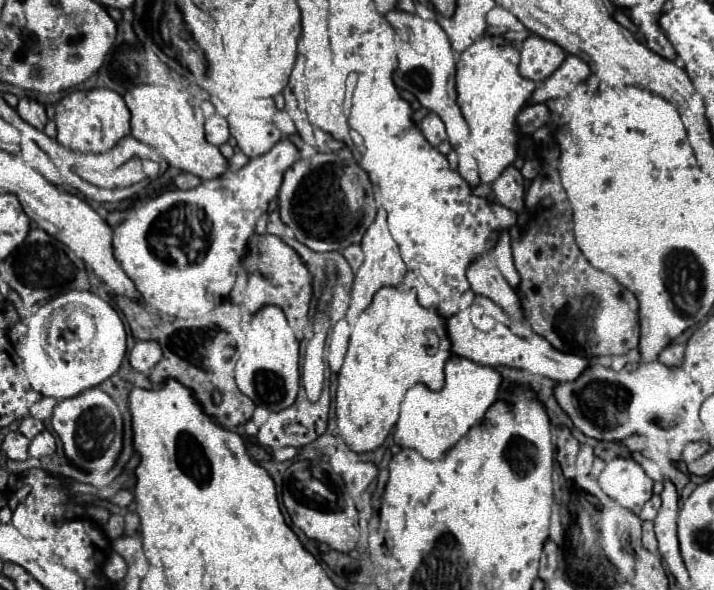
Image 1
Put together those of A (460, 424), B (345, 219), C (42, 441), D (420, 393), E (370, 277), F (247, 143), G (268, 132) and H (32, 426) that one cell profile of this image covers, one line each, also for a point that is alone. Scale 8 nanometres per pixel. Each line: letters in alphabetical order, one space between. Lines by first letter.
A D
B
C
E
F G
H

